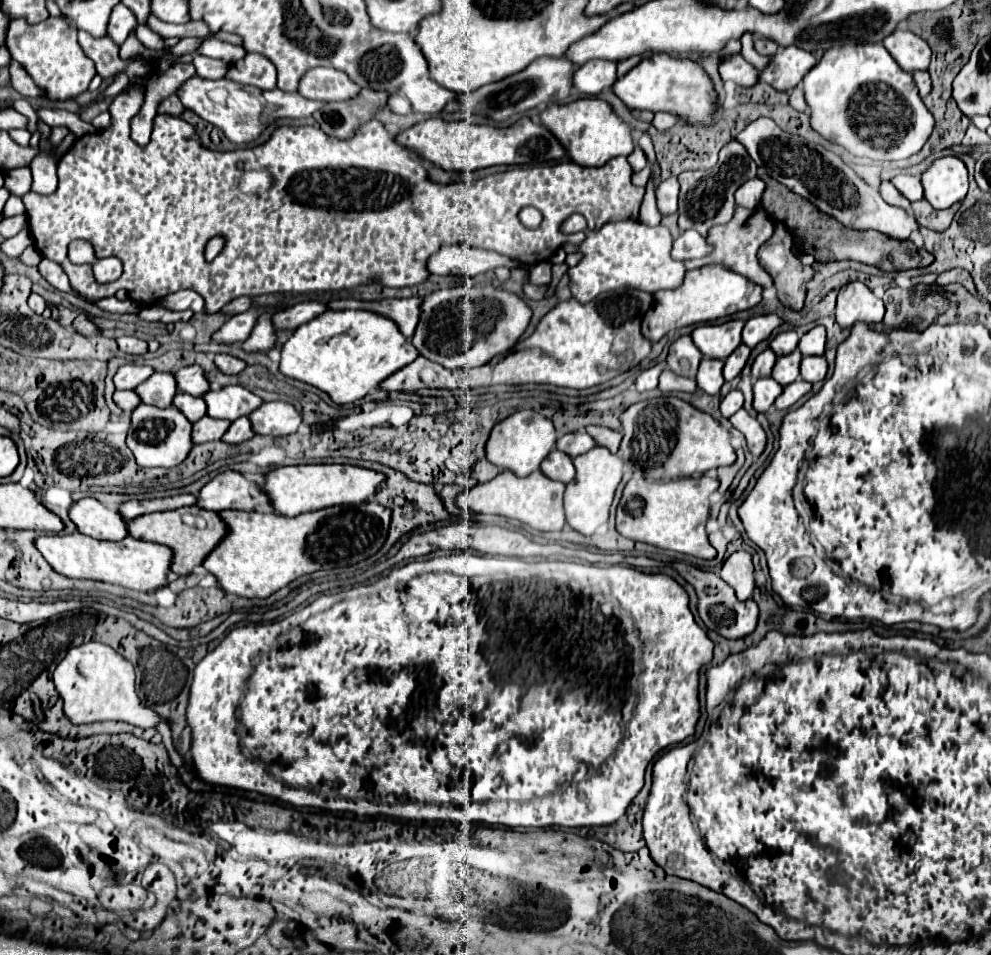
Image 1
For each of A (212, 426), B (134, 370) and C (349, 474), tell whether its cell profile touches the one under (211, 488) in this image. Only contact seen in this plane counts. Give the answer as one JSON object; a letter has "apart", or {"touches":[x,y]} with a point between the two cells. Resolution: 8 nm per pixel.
{"A":"apart","B":"apart","C":{"touches":[267,495]}}

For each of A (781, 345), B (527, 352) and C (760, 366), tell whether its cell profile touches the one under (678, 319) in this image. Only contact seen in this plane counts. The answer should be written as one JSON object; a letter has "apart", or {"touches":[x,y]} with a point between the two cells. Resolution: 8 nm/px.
{"A":"apart","B":{"touches":[640,322]},"C":"apart"}

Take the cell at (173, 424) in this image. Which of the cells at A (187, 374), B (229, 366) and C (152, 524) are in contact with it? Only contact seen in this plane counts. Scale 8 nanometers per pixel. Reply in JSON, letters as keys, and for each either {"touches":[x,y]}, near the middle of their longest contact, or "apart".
{"A":"apart","B":"apart","C":"apart"}

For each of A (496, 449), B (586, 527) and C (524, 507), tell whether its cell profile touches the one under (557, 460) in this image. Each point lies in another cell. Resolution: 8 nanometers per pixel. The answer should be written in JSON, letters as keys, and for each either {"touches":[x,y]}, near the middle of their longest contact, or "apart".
{"A":{"touches":[545,457]},"B":{"touches":[575,472]},"C":{"touches":[551,478]}}

